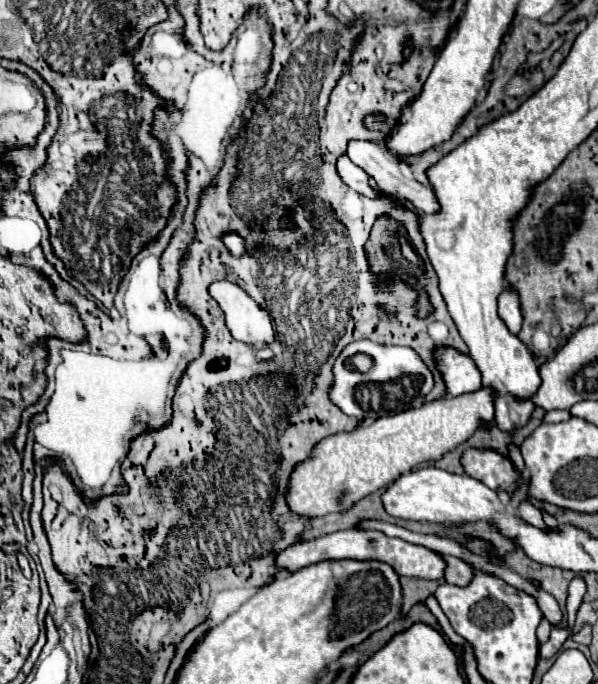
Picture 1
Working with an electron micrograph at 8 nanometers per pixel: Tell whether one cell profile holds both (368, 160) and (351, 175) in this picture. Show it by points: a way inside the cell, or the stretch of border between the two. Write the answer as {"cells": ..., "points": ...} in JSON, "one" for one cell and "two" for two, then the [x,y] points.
{"cells":"two","points":[[347,156],[358,167],[364,169],[364,171],[366,171],[366,173],[368,173],[368,175],[371,178]]}

